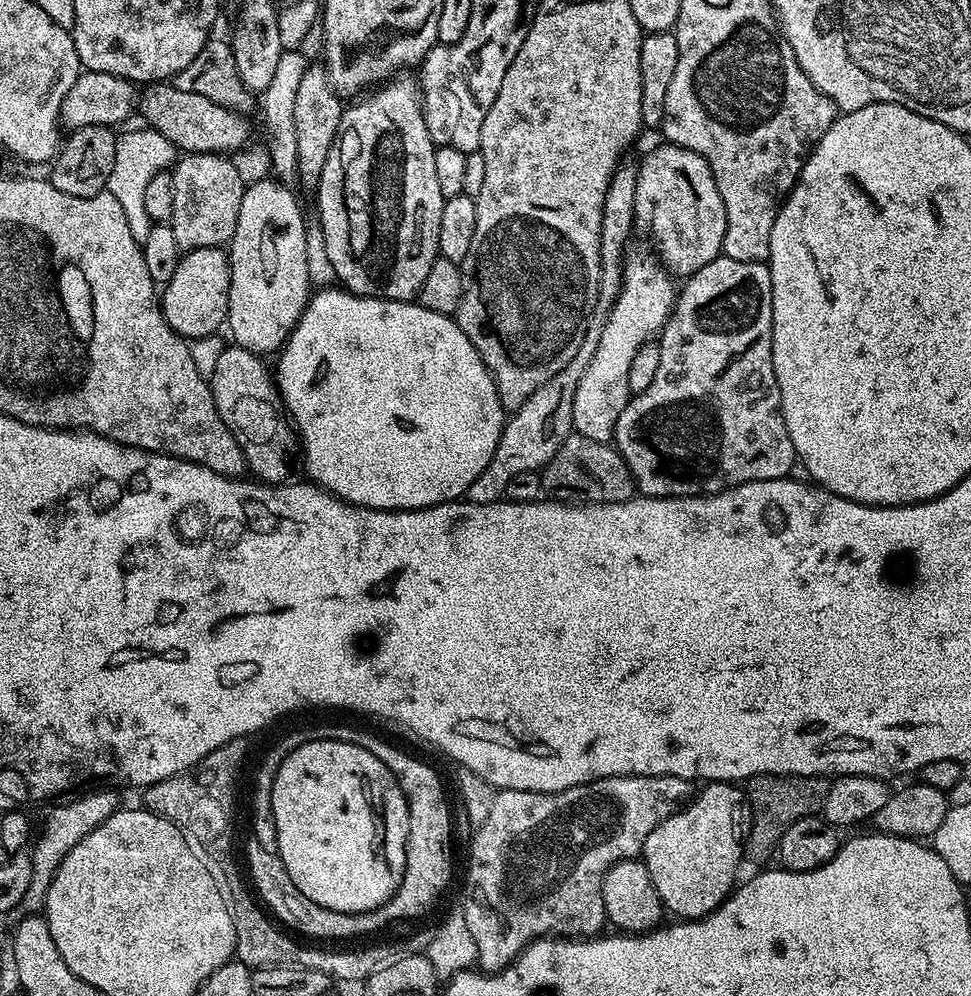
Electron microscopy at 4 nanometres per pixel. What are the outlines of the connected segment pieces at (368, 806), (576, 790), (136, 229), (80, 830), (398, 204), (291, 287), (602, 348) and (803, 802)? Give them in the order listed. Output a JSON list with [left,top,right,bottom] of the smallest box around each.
[[272,740,408,912],[462,776,689,974],[106,131,174,242],[22,788,119,911],[325,78,445,301],[226,178,310,354],[572,250,678,444],[746,772,830,860]]

